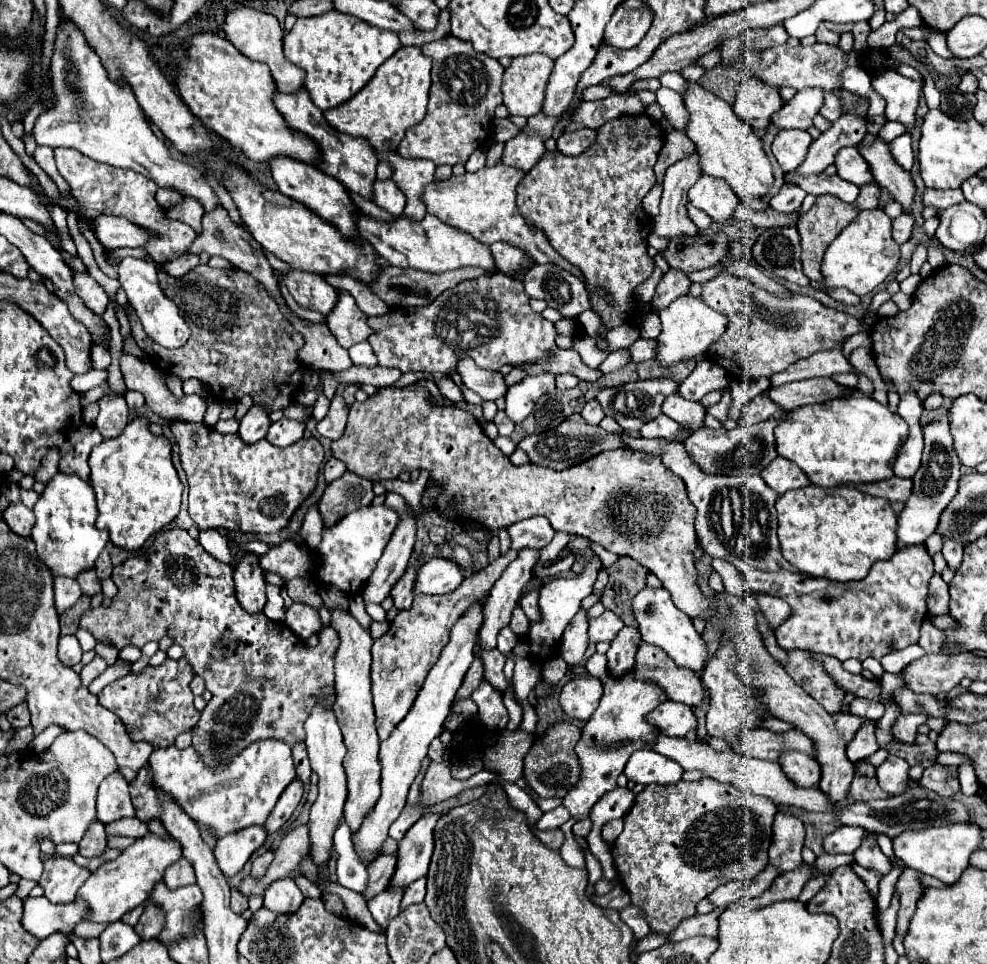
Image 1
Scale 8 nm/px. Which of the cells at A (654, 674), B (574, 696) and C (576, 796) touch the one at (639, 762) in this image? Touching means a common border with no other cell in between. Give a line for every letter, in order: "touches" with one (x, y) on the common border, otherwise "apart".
A: apart
B: apart
C: touches (633, 753)

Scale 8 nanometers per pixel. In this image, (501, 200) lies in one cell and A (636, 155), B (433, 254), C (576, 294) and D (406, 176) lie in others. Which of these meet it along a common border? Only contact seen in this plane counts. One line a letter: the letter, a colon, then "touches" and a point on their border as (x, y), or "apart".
A: touches (544, 232)
B: touches (459, 229)
C: touches (560, 266)
D: touches (422, 196)

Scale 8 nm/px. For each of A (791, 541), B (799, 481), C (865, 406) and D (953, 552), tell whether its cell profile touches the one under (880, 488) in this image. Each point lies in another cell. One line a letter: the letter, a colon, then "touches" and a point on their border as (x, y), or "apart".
A: touches (871, 495)
B: apart
C: touches (874, 482)
D: apart

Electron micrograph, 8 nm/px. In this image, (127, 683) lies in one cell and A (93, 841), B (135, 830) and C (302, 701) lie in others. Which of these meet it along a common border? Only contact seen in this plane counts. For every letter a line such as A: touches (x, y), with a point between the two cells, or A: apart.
A: apart
B: apart
C: touches (189, 664)

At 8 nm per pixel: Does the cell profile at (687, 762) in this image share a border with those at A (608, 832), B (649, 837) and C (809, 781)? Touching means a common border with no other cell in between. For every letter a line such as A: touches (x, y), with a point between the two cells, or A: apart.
A: apart
B: touches (742, 789)
C: touches (793, 781)

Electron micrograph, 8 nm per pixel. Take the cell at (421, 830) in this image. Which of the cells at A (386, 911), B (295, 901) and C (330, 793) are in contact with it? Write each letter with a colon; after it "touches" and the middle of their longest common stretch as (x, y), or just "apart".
A: touches (395, 888)
B: apart
C: apart

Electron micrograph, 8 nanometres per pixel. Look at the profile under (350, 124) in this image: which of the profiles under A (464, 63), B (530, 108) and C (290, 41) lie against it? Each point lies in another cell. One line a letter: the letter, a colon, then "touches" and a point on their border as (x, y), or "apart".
A: touches (427, 97)
B: apart
C: touches (367, 83)

